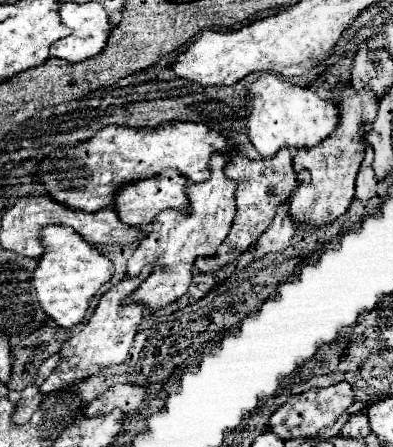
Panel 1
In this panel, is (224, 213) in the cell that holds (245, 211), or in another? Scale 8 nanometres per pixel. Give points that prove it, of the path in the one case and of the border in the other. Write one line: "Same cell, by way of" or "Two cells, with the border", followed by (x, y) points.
Two cells, with the border (217, 252), (220, 245), (229, 235), (236, 210), (234, 199), (235, 183), (229, 180), (225, 174)

